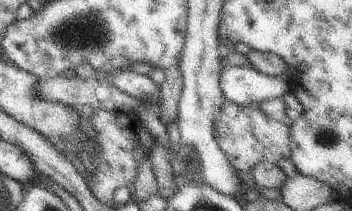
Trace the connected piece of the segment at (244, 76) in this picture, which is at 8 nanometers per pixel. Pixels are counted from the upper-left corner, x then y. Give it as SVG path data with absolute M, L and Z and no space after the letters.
M238 65L222 66L219 73L219 86L225 100L247 106L289 93L288 77L272 77L253 67Z

